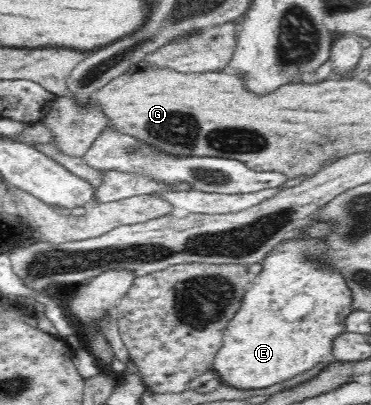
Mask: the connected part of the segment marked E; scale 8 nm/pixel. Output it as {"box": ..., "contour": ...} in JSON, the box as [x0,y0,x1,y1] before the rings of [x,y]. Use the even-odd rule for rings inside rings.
{"box":[212,217,355,388],"contour":[[[312,217],[308,223],[295,225],[294,229],[295,236],[284,239],[279,248],[274,247],[266,254],[262,260],[262,270],[252,278],[250,288],[242,296],[238,312],[221,332],[223,345],[214,357],[212,369],[219,374],[224,385],[234,388],[266,388],[301,375],[320,362],[335,361],[332,354],[333,340],[346,331],[345,318],[355,308],[353,292],[350,292],[344,276],[324,268],[331,266],[325,254],[329,249],[328,236],[334,232],[334,227],[327,220]]]}

